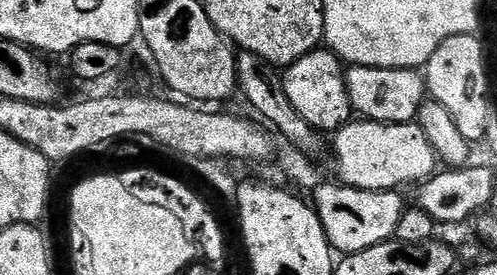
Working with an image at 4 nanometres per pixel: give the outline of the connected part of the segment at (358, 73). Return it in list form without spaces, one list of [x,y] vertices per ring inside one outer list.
[[[351,65],[346,69],[346,90],[350,108],[359,118],[385,125],[409,125],[428,100],[425,76],[416,69],[377,69]]]

